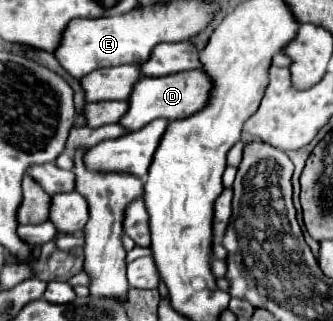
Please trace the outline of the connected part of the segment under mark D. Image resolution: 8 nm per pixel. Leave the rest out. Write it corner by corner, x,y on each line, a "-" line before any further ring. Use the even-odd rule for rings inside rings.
201,70
177,72
159,78
141,78
139,82
135,82
135,90
131,90
131,98
127,98
129,108
127,114
123,114
123,118
119,120
119,124
127,126
127,130
139,130
157,118
167,118
167,120
187,118
205,106
209,98
209,90
211,90
211,80

